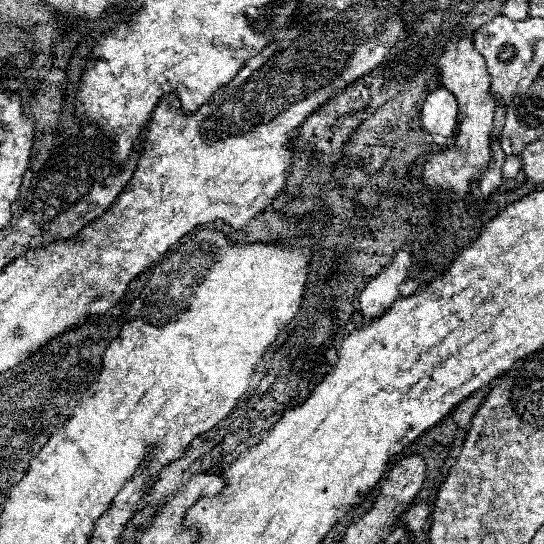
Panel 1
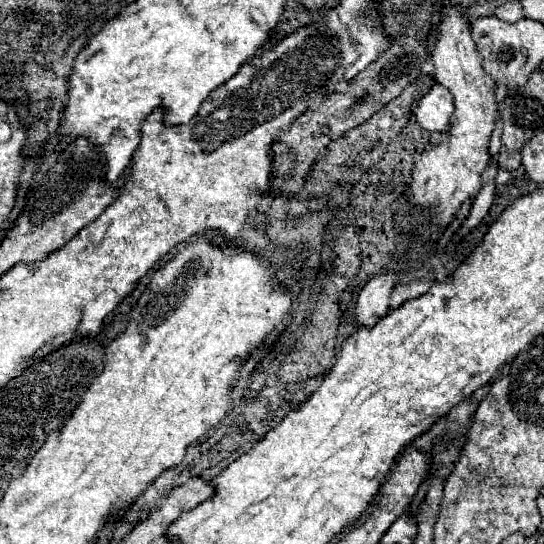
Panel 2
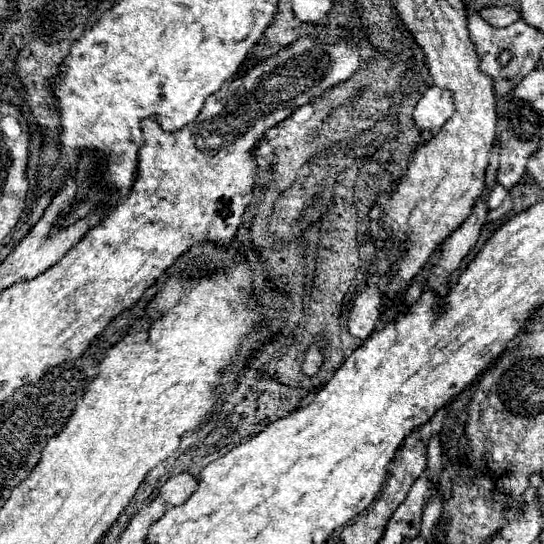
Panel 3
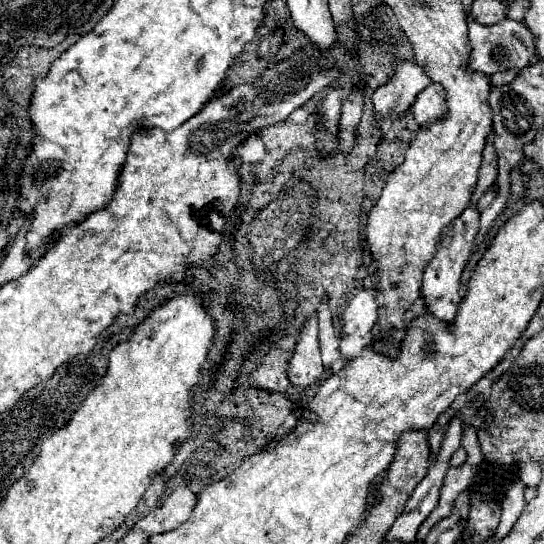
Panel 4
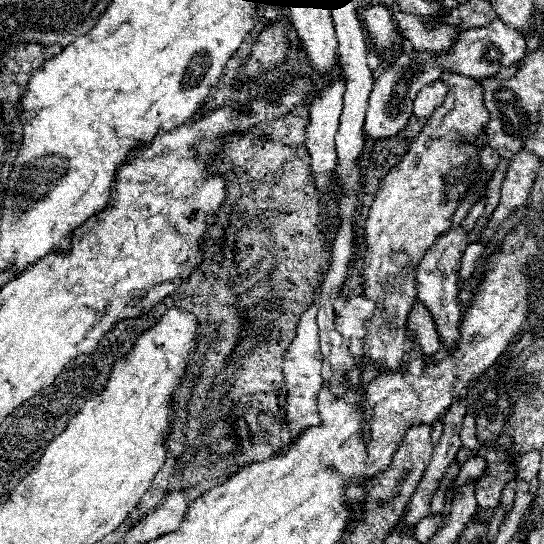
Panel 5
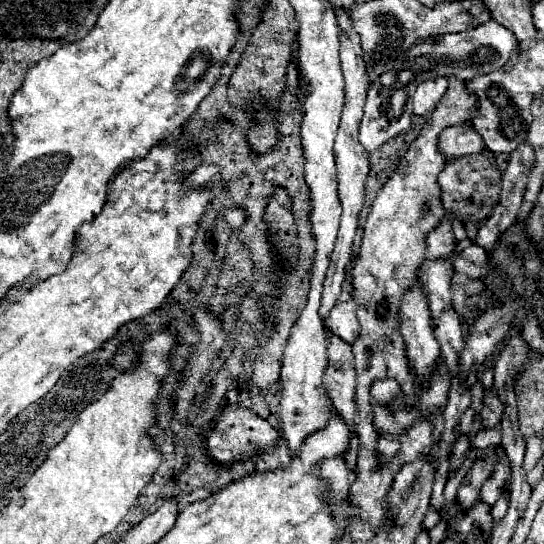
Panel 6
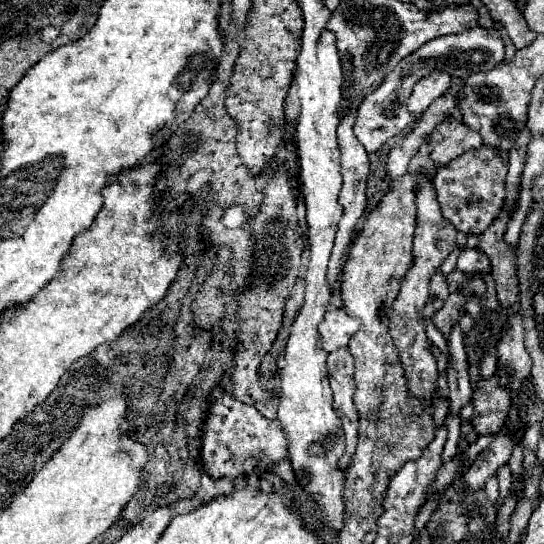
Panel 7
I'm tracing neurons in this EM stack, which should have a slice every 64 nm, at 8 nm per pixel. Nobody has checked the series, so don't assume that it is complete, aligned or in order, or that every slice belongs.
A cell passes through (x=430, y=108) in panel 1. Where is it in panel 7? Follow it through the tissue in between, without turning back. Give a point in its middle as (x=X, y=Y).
(x=432, y=87)

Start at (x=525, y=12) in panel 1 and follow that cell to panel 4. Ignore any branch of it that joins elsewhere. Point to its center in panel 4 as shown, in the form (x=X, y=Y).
(x=487, y=10)

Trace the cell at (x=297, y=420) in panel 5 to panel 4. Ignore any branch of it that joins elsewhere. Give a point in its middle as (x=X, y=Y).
(x=306, y=368)

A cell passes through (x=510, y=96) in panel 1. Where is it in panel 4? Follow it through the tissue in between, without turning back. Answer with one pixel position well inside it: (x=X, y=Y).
(x=510, y=46)

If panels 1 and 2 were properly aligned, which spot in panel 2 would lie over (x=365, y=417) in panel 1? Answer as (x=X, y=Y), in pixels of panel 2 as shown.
(x=365, y=417)

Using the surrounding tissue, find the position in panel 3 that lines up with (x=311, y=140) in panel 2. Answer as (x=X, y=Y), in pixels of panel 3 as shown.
(x=311, y=136)

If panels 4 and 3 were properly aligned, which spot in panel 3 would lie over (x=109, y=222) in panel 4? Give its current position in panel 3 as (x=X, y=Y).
(x=122, y=224)

